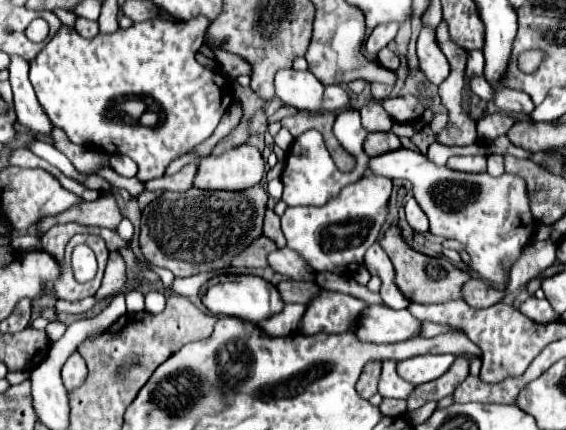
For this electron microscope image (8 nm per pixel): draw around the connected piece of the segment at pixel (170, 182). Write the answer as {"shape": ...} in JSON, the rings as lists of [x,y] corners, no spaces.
{"shape":[[[188,163],[176,175],[148,181],[146,183],[146,189],[148,191],[152,191],[152,189],[154,191],[158,191],[158,189],[162,189],[162,191],[186,191],[186,189],[192,189],[194,187],[196,173],[198,173],[198,165],[196,163]]]}

